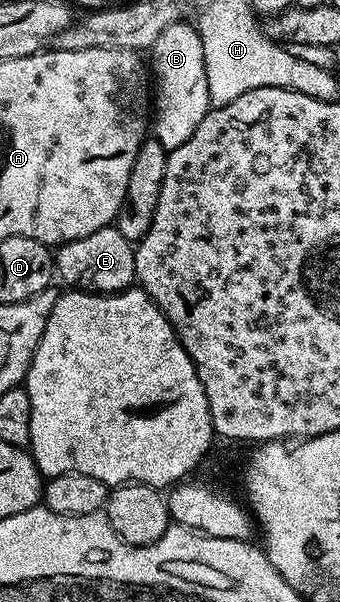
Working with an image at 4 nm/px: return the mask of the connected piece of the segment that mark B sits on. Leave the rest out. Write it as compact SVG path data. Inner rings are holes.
M187 20L169 24L149 51L149 70L153 79L151 96L151 134L168 152L180 147L192 135L211 105L208 78L205 76L205 52L201 36Z

